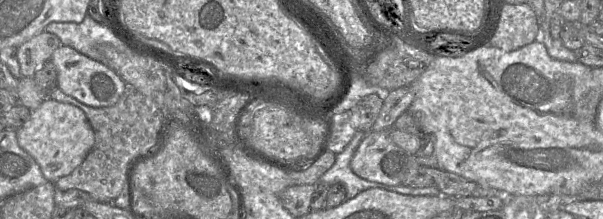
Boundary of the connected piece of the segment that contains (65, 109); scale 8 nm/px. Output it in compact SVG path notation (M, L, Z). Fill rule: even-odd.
M45 98L38 108L31 110L29 119L16 131L16 137L19 146L33 157L49 182L72 173L95 142L93 128L80 108L51 98Z

